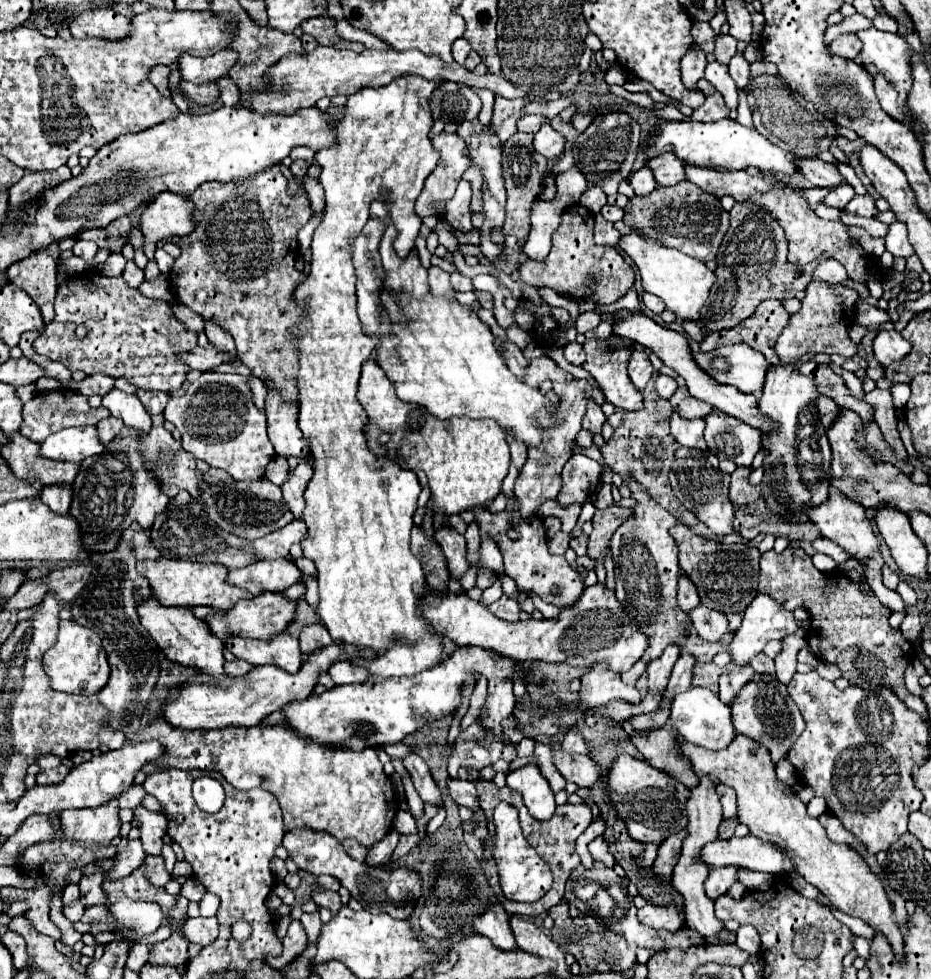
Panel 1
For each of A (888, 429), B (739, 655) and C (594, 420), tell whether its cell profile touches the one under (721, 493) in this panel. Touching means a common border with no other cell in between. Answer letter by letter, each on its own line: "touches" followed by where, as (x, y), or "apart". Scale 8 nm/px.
A: apart
B: apart
C: apart

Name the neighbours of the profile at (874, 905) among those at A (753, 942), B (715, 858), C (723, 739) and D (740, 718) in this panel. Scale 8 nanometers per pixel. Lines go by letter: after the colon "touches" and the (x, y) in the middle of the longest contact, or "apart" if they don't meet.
A: apart
B: touches (778, 848)
C: touches (706, 747)
D: touches (760, 744)

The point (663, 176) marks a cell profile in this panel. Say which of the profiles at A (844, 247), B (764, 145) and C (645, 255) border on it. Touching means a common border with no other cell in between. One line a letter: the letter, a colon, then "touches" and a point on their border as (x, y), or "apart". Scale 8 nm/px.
A: touches (684, 170)
B: touches (670, 152)
C: apart

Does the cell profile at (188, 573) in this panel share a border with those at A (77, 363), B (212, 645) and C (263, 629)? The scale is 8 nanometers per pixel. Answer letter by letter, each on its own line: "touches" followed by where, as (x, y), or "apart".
A: apart
B: touches (169, 606)
C: touches (225, 609)

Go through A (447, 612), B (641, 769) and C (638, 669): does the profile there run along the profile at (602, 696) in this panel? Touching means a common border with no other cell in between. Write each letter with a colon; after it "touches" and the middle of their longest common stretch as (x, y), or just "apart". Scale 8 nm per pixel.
A: touches (604, 666)
B: apart
C: touches (624, 681)

